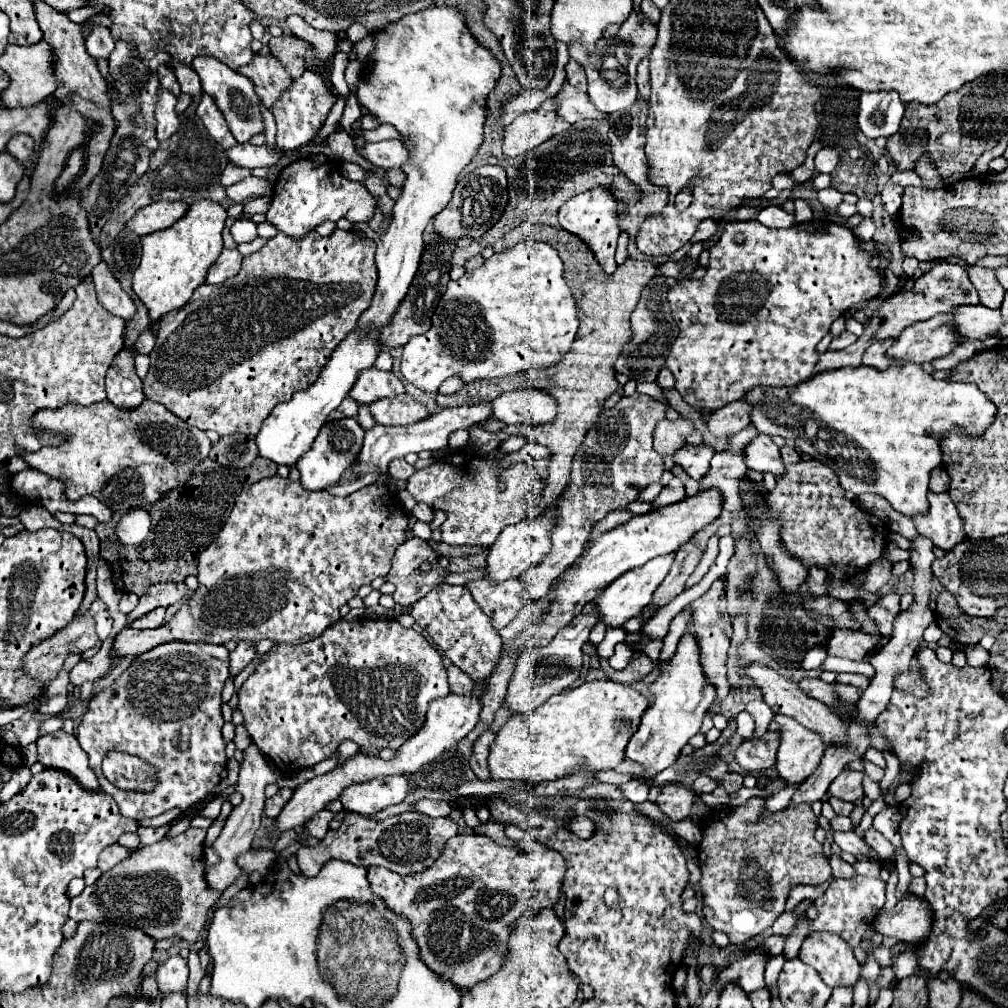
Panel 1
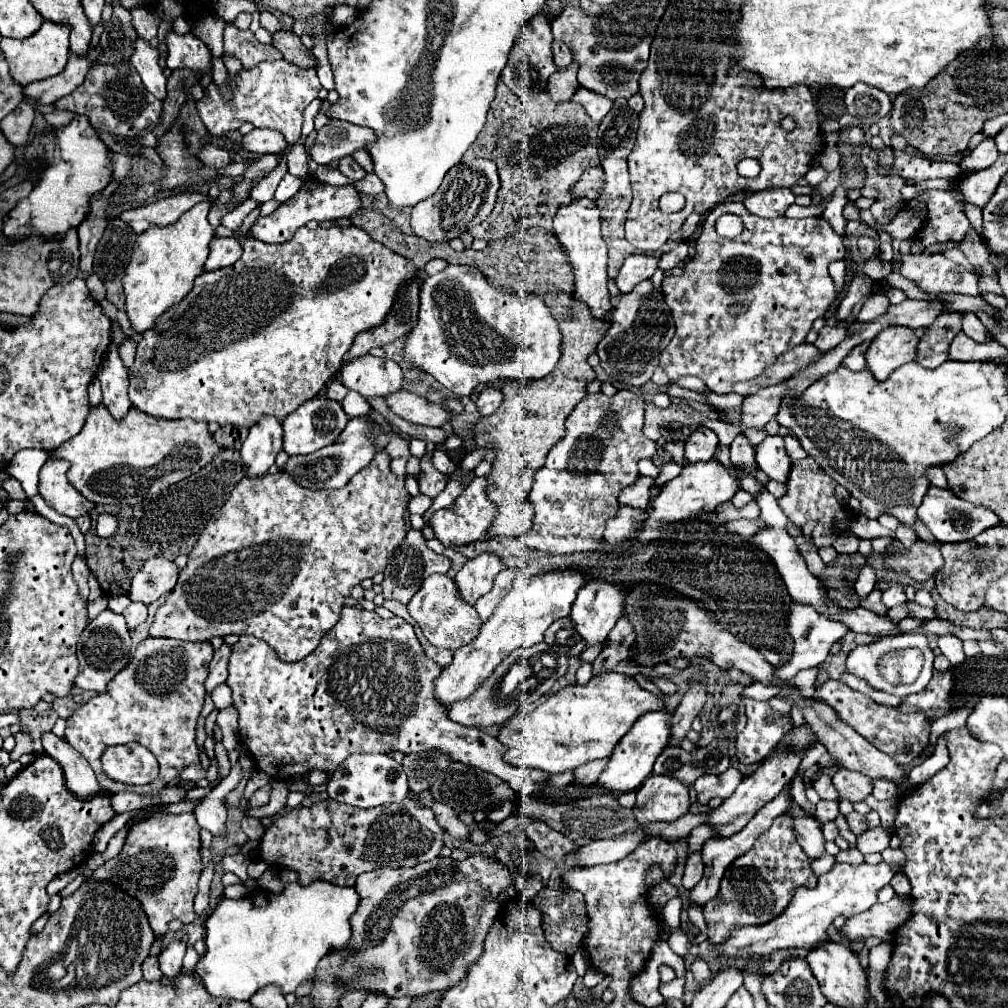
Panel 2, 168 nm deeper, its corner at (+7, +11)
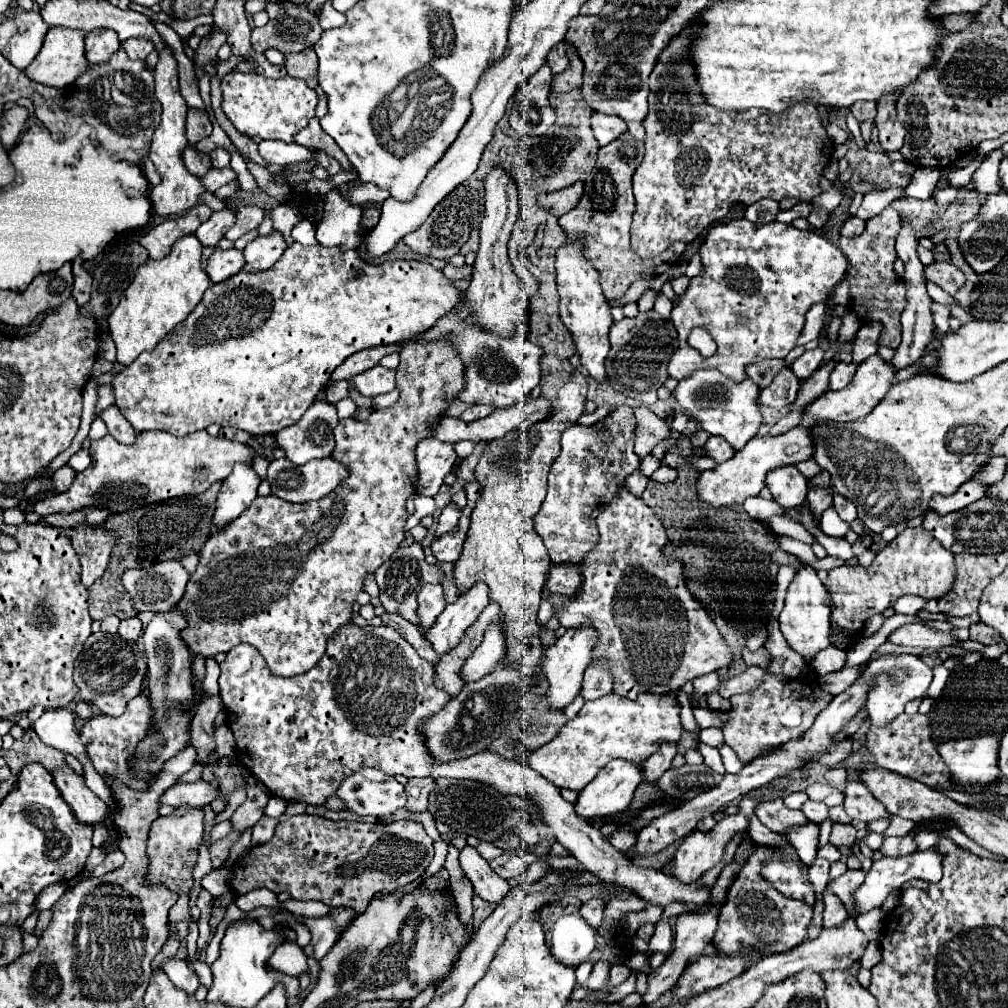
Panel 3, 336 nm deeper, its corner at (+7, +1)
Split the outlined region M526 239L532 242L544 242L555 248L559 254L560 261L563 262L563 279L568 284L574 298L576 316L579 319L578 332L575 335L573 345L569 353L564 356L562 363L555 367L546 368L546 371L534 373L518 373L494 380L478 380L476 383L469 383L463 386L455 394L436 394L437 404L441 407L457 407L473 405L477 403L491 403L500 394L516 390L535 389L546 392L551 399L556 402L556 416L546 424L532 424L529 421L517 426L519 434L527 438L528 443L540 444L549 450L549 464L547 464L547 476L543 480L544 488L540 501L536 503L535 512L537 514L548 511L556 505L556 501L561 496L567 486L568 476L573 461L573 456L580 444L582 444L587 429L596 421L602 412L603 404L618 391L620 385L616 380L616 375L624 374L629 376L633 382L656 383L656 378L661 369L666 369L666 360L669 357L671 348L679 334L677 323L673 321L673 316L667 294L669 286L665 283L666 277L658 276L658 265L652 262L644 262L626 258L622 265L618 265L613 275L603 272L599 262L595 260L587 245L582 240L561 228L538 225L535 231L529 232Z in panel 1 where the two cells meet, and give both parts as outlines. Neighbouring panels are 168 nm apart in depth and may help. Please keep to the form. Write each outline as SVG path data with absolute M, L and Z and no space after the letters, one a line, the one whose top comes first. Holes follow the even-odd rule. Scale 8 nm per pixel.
M538 225L535 231L529 232L526 239L532 242L544 242L555 248L559 254L560 261L563 262L563 279L568 284L571 294L574 298L576 308L576 316L579 319L578 332L575 335L573 345L569 353L564 356L562 363L556 364L555 367L546 368L546 371L534 373L518 373L515 375L503 377L494 380L478 380L476 383L469 383L463 386L461 390L455 394L436 394L437 404L441 407L457 407L464 405L473 405L477 403L491 403L500 394L504 392L512 392L516 390L535 389L537 391L546 392L551 399L556 402L556 416L546 424L532 424L529 421L521 423L517 426L519 434L523 434L527 438L528 443L540 444L549 450L549 464L547 464L547 476L543 480L544 488L541 493L540 501L536 503L535 512L537 514L548 511L556 505L556 501L561 496L564 488L567 486L568 476L573 461L573 456L580 444L582 444L587 429L596 421L602 412L603 404L611 396L618 391L620 385L616 380L618 374L613 368L616 357L620 355L620 351L624 348L624 344L632 336L630 330L631 313L635 311L637 303L641 297L641 291L647 286L648 281L657 275L658 265L652 262L644 262L626 258L622 265L618 265L613 275L607 275L603 272L599 262L595 260L587 245L582 240L563 230L561 228L552 228L551 226Z
M656 275L641 291L639 303L630 317L632 336L624 344L624 348L613 364L617 373L629 376L629 380L633 380L633 382L656 383L660 370L666 369L666 360L679 334L679 328L673 321L667 300L669 286L665 283L665 279L664 276Z

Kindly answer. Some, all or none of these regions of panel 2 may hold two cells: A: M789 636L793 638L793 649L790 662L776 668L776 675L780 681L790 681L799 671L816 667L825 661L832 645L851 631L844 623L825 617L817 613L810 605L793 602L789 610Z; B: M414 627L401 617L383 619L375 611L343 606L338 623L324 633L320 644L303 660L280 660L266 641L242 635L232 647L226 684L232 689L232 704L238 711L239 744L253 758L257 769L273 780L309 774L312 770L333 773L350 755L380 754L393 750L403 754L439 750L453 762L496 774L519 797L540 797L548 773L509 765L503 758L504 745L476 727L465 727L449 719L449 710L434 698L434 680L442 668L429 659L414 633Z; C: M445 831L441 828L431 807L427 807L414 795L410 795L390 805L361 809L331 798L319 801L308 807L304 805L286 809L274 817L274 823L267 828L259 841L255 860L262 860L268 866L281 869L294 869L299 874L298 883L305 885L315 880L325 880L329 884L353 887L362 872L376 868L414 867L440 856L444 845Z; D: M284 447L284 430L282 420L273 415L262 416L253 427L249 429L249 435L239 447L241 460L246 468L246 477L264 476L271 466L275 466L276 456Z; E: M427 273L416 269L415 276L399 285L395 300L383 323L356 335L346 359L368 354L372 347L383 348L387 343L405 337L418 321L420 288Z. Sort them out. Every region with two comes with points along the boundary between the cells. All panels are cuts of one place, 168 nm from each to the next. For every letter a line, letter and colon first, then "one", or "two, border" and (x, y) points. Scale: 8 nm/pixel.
A: one
B: one
C: one
D: one
E: one

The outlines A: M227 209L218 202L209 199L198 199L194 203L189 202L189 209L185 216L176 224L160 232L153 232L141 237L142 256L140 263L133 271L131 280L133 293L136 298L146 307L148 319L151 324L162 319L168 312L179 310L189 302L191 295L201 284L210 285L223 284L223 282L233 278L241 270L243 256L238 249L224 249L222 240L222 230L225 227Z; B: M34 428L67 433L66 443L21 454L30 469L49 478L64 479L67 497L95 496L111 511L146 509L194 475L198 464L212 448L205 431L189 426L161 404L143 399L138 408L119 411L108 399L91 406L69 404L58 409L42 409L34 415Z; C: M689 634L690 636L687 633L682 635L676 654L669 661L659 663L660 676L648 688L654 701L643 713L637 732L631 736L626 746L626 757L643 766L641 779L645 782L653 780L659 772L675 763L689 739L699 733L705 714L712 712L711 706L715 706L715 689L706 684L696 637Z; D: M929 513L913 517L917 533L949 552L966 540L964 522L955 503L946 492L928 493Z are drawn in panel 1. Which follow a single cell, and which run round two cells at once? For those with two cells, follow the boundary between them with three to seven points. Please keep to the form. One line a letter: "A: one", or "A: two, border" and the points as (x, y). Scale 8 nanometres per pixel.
A: two, border (223, 248), (208, 268), (205, 276), (206, 282)
B: one
C: one
D: one

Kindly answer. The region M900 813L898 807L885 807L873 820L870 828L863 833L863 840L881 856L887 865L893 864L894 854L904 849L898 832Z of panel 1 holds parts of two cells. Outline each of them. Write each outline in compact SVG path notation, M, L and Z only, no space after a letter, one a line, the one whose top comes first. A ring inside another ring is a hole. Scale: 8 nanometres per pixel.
M885 807L873 820L873 827L876 828L895 847L896 853L904 849L902 839L898 832L900 826L900 813L898 807Z
M873 825L863 833L862 837L872 850L875 850L883 858L885 864L893 864L895 847Z

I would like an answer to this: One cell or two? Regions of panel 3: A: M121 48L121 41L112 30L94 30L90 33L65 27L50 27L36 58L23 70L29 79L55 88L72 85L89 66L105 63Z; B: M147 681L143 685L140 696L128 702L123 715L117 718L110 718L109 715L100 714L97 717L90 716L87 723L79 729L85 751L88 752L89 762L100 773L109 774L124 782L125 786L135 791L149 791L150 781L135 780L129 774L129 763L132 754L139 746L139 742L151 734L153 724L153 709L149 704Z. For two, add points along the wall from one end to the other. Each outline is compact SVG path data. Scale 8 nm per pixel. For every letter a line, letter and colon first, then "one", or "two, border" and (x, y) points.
A: two, border (85, 33), (84, 54), (89, 65)
B: one

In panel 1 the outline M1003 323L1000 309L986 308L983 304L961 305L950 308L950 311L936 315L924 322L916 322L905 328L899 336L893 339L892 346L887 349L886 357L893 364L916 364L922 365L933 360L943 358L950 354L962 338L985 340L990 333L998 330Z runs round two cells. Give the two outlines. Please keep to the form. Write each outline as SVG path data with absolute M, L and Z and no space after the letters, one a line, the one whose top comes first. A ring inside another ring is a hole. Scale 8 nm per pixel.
M983 304L956 307L952 319L955 333L979 340L989 338L1003 323L1000 309L986 308Z
M956 307L950 311L936 315L924 322L916 322L905 328L893 339L892 346L887 349L886 357L893 364L922 365L950 354L962 341L962 336L954 332L952 315Z

